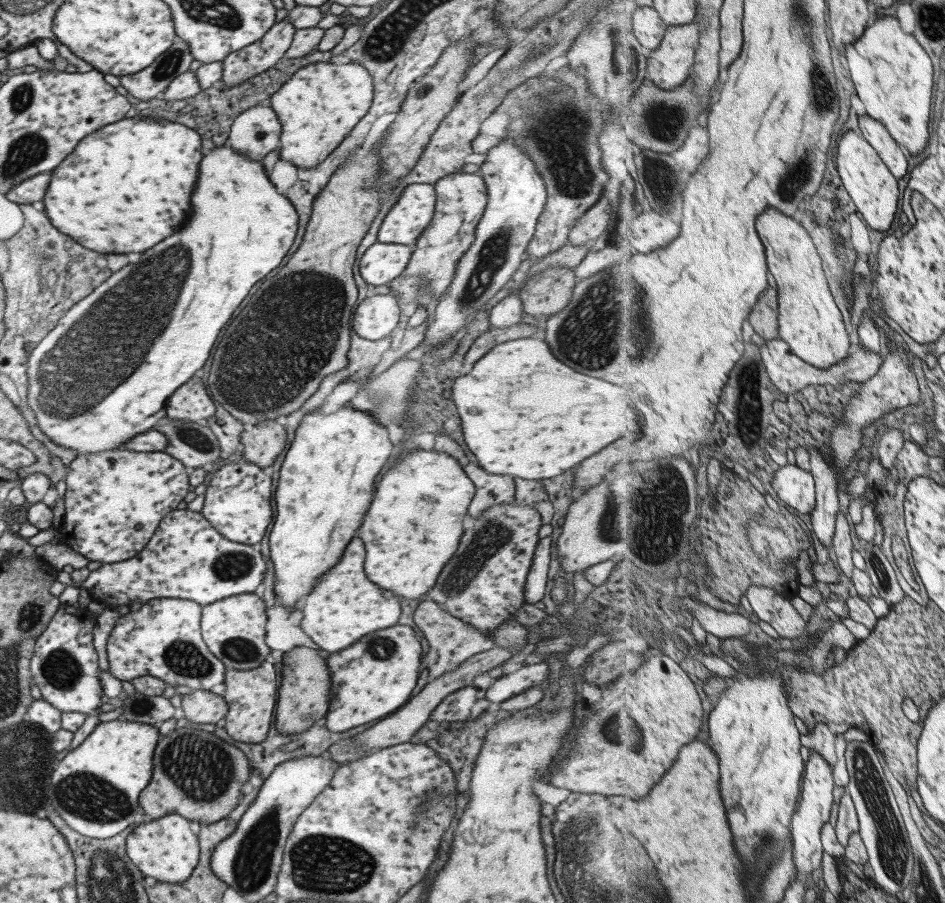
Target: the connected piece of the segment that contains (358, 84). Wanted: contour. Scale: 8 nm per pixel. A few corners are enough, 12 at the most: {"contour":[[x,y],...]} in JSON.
{"contour":[[362,64],[299,67],[270,96],[279,159],[319,164],[370,107]]}

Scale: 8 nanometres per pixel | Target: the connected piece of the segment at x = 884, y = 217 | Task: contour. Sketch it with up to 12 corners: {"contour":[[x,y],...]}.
{"contour":[[849,132],[837,168],[857,217],[889,230],[899,182],[881,155]]}

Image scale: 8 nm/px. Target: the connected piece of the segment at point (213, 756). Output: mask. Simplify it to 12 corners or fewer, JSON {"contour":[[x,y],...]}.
{"contour":[[190,725],[157,741],[149,818],[211,824],[240,802],[248,758]]}

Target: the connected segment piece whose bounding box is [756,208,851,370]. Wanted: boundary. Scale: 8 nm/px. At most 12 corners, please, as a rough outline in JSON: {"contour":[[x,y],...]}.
{"contour":[[756,224],[779,293],[779,336],[823,370],[851,338],[809,232]]}

